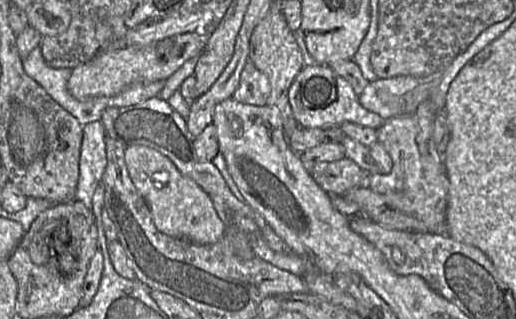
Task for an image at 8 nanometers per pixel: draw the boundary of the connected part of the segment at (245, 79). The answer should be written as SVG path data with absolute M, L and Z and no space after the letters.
M248 61L240 76L239 86L233 98L249 105L265 105L270 94L267 76L252 61Z

